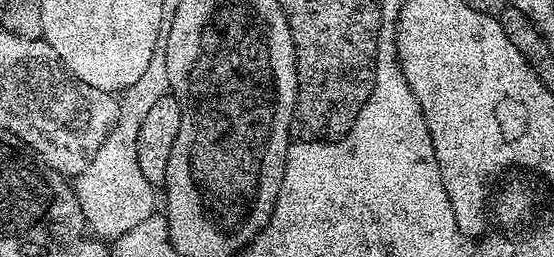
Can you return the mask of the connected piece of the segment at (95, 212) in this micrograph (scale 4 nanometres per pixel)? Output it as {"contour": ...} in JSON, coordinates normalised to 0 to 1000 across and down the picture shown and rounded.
{"contour":[[[309,82],[291,86],[291,101],[285,113],[285,152],[280,156],[278,202],[271,222],[269,257],[264,261],[256,300],[249,307],[249,323],[227,339],[215,366],[209,471],[195,510],[195,537],[188,545],[184,572],[177,572],[162,650],[155,650],[155,665],[148,665],[144,685],[135,693],[134,732],[137,739],[139,802],[148,821],[153,879],[175,926],[208,930],[217,922],[227,899],[235,899],[235,883],[249,883],[249,868],[256,868],[256,852],[271,852],[283,825],[283,739],[264,696],[264,681],[256,681],[256,650],[249,650],[245,560],[249,556],[249,494],[256,494],[256,463],[264,463],[264,447],[271,436],[271,416],[278,416],[278,401],[285,401],[285,385],[305,374],[307,362],[309,331],[300,257],[300,171],[301,156],[307,152],[309,93]]]}

